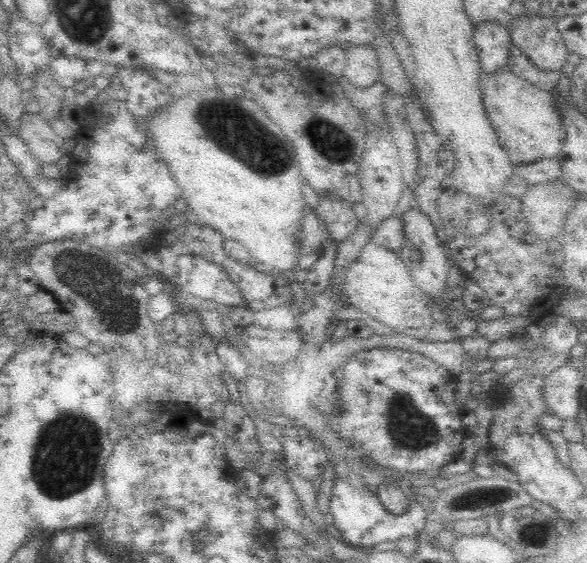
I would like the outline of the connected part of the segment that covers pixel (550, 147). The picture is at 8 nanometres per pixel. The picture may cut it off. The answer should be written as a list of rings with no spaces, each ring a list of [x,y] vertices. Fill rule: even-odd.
[[[508,67],[494,73],[481,71],[478,83],[485,113],[511,163],[530,163],[559,155],[561,147],[564,147],[566,126],[555,107],[554,96],[548,90],[526,81]]]

